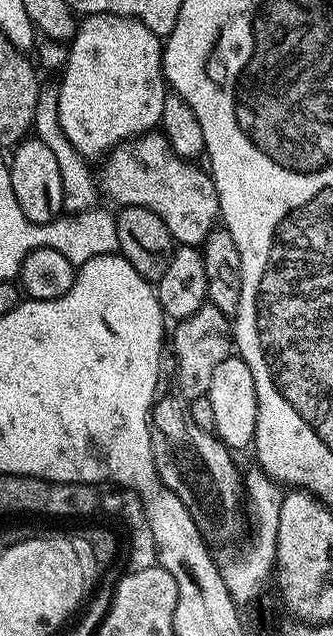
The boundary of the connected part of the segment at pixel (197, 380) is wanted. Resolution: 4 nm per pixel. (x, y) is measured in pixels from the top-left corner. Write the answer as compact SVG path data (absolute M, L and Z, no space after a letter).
M204 304L193 312L193 316L182 319L175 330L175 382L179 385L178 393L184 399L190 400L205 397L209 392L209 383L213 380L213 371L221 360L232 357L233 354L233 322L228 315L221 312L221 308Z

